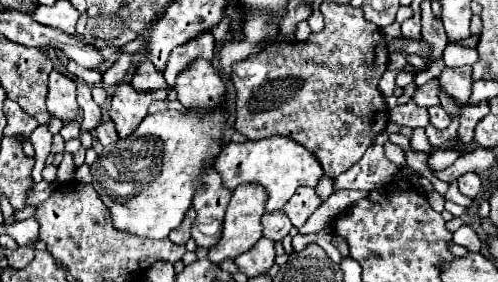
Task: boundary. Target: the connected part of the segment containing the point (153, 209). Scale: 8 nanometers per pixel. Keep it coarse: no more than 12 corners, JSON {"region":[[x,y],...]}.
{"region":[[225,104],[149,114],[93,162],[115,228],[167,238],[221,154]]}

